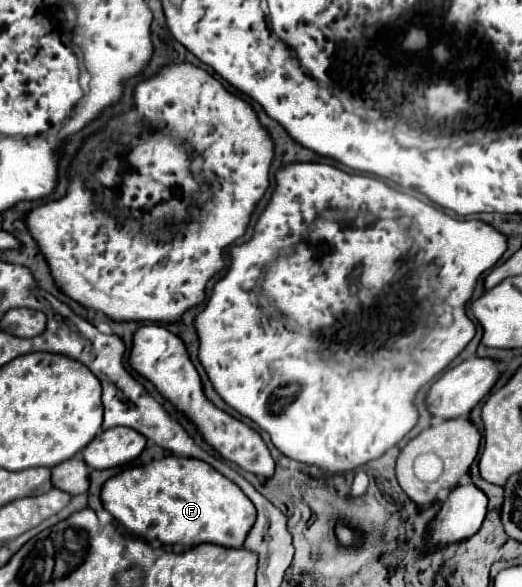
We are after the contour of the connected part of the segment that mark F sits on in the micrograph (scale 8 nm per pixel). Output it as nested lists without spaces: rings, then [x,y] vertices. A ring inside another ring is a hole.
[[[167,456],[143,468],[127,468],[121,474],[109,478],[101,490],[103,508],[119,520],[133,536],[143,538],[147,542],[159,540],[161,544],[181,542],[185,546],[195,546],[201,542],[219,544],[223,548],[239,548],[255,522],[255,506],[241,492],[237,484],[227,480],[207,462],[195,458],[177,458]]]

